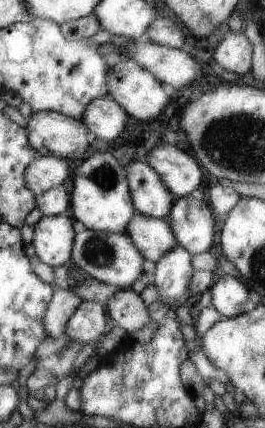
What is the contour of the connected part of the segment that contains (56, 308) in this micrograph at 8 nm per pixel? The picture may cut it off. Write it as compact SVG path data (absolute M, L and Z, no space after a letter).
M55 288L56 293L47 307L44 319L46 333L55 341L67 340L66 325L75 310L83 302L77 293Z

